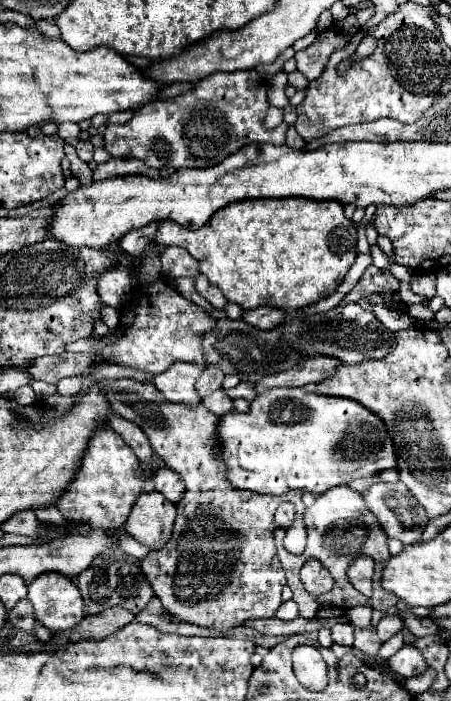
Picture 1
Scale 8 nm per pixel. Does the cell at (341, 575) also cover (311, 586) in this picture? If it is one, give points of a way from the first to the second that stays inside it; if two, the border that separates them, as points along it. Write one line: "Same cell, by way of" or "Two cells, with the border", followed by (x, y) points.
Two cells, with the border (302, 584), (300, 572), (303, 565), (309, 561), (317, 560), (331, 574), (334, 587)

